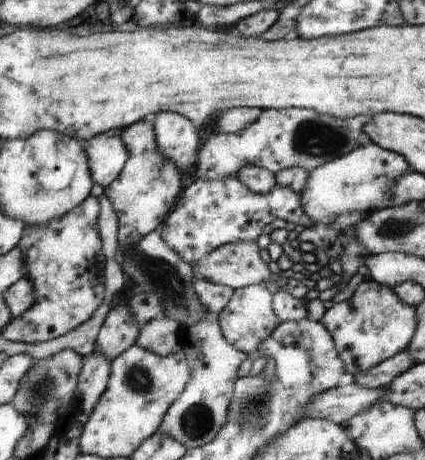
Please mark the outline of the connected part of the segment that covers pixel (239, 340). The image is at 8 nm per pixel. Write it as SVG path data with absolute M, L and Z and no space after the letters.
M265 284L234 289L234 295L230 299L227 309L219 314L226 338L239 351L243 351L247 355L253 354L259 344L267 339L280 323L272 308L272 294L272 288Z

